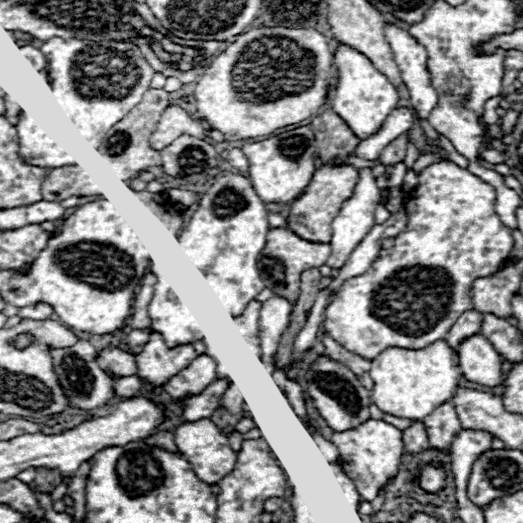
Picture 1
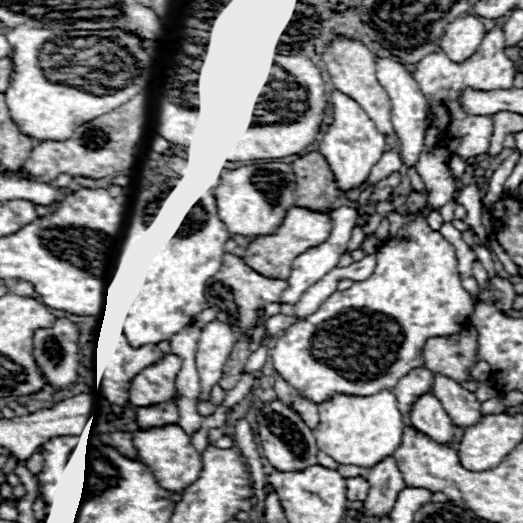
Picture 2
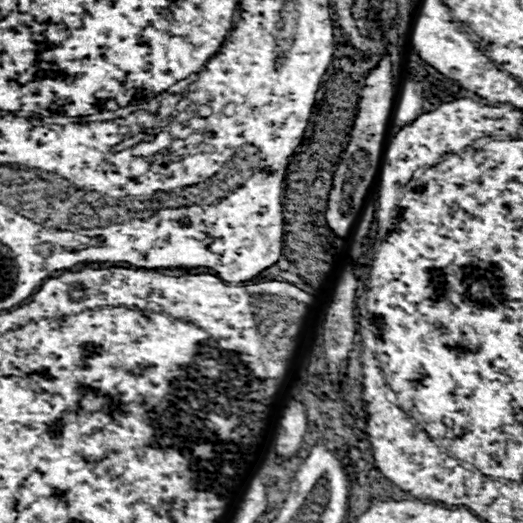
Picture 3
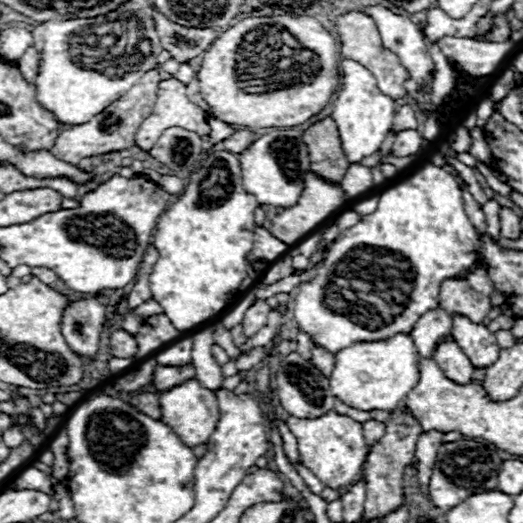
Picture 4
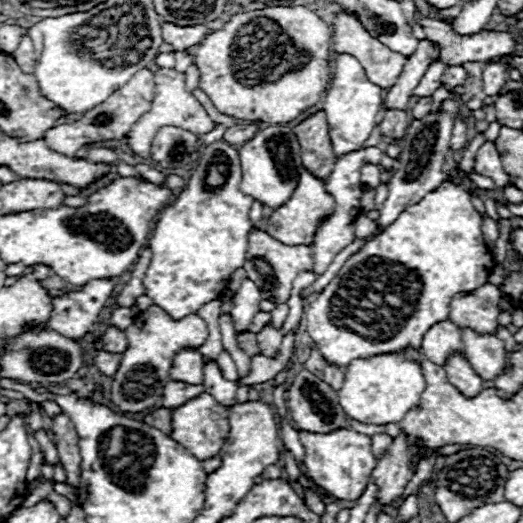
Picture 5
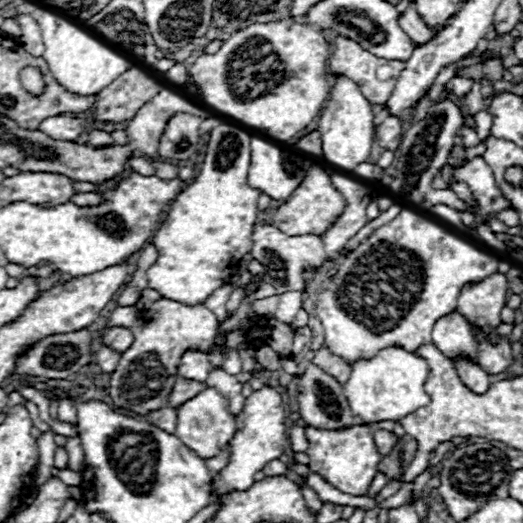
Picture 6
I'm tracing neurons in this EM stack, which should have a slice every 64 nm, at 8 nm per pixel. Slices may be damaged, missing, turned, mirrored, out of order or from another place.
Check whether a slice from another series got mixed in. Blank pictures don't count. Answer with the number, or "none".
3

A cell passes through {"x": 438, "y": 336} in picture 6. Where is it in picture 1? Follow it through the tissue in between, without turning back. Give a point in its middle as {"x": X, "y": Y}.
{"x": 470, "y": 322}

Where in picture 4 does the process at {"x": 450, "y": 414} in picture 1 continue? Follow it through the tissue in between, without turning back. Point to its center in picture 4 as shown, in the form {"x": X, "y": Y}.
{"x": 385, "y": 466}

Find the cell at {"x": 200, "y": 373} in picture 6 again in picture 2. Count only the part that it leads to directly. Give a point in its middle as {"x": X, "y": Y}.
{"x": 157, "y": 385}

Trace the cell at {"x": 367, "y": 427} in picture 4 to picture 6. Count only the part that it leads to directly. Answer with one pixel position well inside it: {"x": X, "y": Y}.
{"x": 386, "y": 441}

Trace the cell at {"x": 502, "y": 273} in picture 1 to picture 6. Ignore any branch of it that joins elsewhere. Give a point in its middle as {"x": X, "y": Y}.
{"x": 482, "y": 304}

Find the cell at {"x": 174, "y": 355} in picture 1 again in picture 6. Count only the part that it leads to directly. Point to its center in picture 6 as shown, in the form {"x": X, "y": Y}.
{"x": 147, "y": 372}

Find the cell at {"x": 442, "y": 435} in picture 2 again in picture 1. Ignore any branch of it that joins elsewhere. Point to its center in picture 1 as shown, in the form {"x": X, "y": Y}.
{"x": 478, "y": 361}

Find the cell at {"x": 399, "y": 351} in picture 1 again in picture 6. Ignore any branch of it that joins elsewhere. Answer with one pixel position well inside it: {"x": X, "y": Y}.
{"x": 390, "y": 387}

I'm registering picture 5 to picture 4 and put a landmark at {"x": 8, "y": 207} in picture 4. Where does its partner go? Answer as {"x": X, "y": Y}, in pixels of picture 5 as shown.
{"x": 2, "y": 201}

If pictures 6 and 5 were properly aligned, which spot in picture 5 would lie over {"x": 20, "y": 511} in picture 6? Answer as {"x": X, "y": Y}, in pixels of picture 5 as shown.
{"x": 17, "y": 517}

